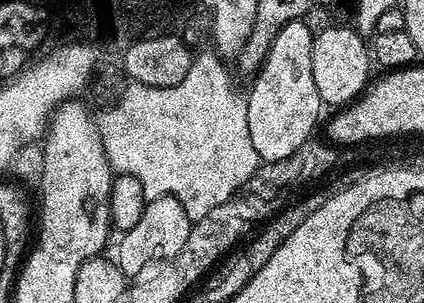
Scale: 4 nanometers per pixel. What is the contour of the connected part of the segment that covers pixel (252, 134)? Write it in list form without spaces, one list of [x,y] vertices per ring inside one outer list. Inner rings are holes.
[[[289,21],[275,34],[267,56],[257,68],[259,76],[251,91],[246,92],[249,137],[264,163],[289,157],[289,153],[301,149],[303,142],[316,134],[321,100],[317,84],[313,82],[314,40],[315,35],[307,21]]]

